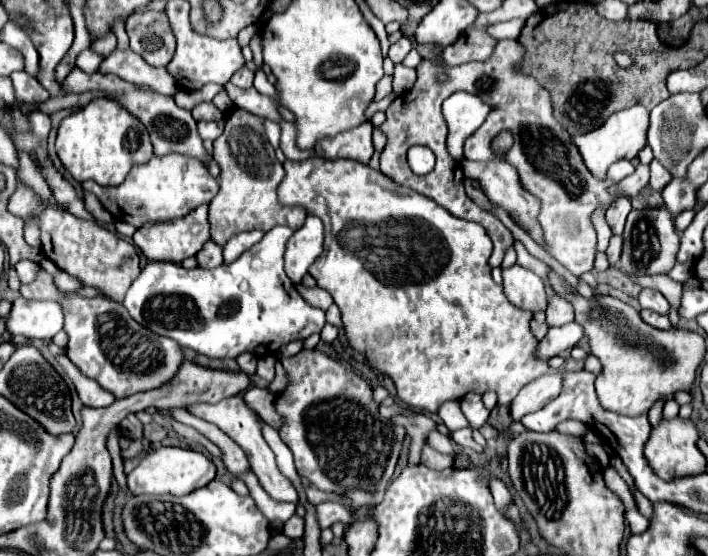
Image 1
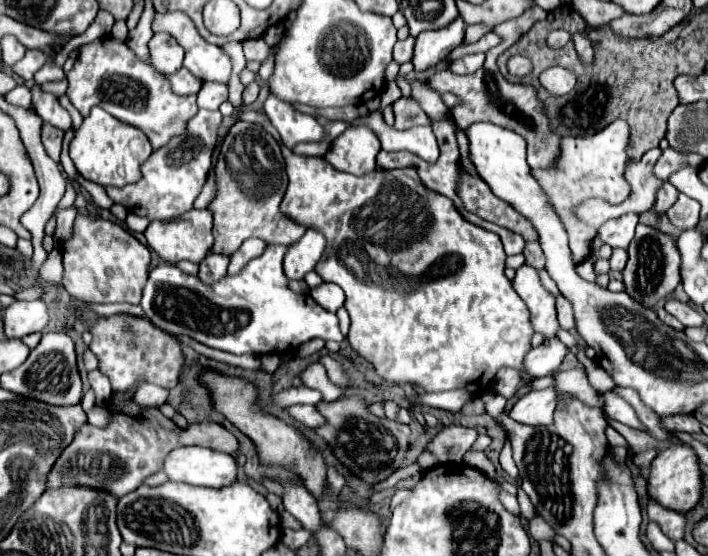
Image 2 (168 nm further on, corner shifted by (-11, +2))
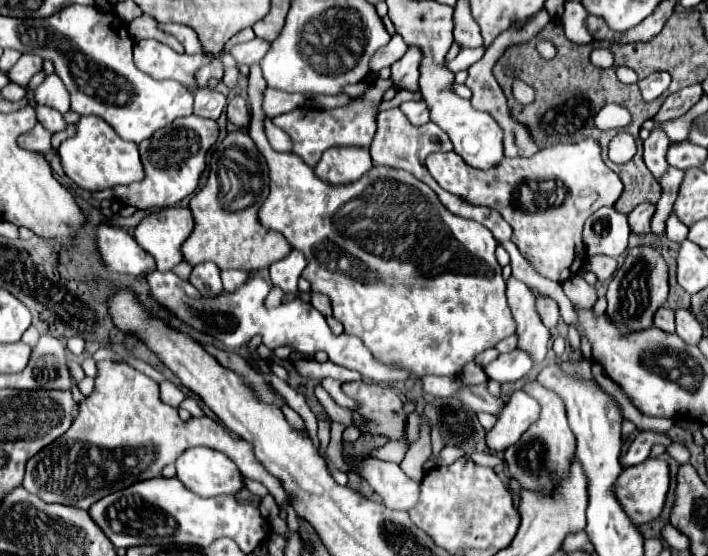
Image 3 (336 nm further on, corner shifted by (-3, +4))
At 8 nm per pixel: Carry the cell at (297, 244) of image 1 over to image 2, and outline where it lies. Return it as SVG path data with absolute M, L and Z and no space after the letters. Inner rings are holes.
M309 229L295 245L291 245L285 253L283 271L287 279L303 279L309 271L315 269L325 249L325 239L319 231Z

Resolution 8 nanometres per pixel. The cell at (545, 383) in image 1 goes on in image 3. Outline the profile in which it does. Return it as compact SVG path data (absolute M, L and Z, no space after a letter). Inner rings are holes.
M515 391L509 403L499 413L495 427L487 433L487 445L493 451L507 449L509 445L519 441L519 437L527 431L531 423L537 421L537 417L539 417L539 403L531 395Z

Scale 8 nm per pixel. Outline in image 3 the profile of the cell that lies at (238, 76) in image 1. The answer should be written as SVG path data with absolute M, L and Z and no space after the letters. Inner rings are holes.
M235 97L229 101L227 105L227 117L235 127L247 127L249 125L249 107L247 107L247 99L243 97Z

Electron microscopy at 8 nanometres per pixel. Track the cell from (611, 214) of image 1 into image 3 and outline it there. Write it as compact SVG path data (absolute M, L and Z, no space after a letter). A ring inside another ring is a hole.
M603 207L595 211L583 229L583 243L587 255L609 255L619 259L627 251L629 241L627 215L619 213L615 207Z

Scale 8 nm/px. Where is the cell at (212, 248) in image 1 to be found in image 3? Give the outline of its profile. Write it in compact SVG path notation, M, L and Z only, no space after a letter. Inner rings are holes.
M199 263L193 267L191 277L189 277L191 285L195 285L205 297L217 297L223 289L221 279L219 279L219 267L215 263Z

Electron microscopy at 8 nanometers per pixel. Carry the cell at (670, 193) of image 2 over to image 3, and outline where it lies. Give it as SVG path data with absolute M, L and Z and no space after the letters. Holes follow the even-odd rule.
M643 203L643 205L637 205L635 211L629 213L629 225L635 233L643 235L643 233L649 233L651 231L651 217L655 215L655 205L651 203Z

